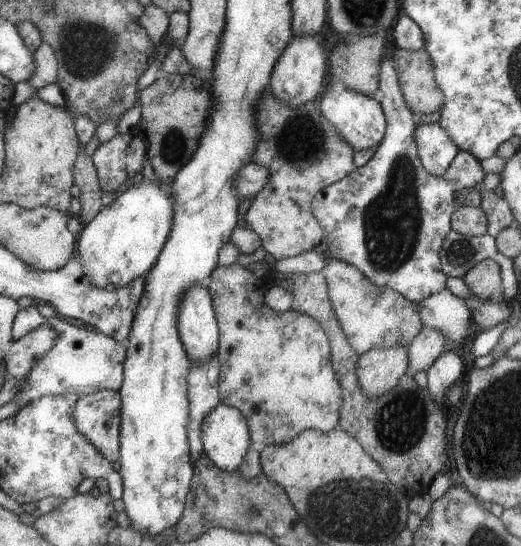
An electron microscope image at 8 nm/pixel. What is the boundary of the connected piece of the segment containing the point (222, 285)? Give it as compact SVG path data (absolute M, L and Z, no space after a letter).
M231 263L225 266L217 266L214 272L210 274L209 284L206 286L206 289L210 291L211 298L213 299L214 317L217 319L218 330L220 332L216 354L219 365L218 373L221 375L221 380L218 382L218 398L223 405L235 407L237 410L242 411L243 416L245 416L248 422L251 442L259 442L259 444L263 444L263 446L283 444L307 429L323 432L333 429L340 420L340 410L342 406L342 387L338 379L335 378L334 369L330 363L330 343L326 337L326 331L309 315L291 309L275 312L271 306L267 306L265 302L265 292L269 285L269 278L260 274L258 268L244 268L237 263Z

